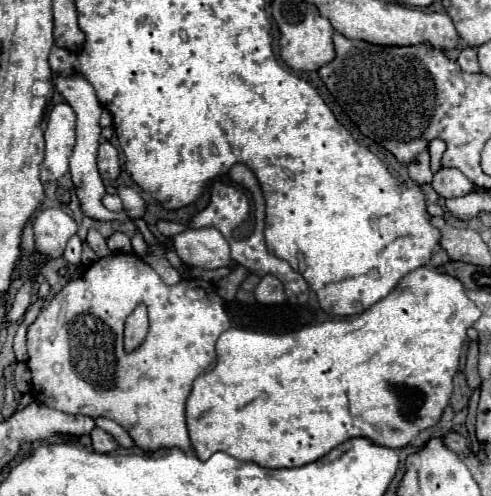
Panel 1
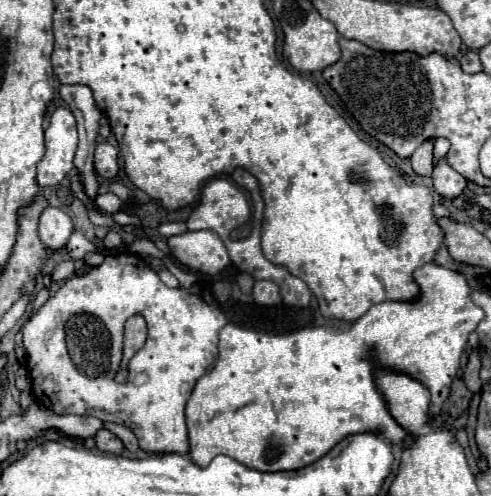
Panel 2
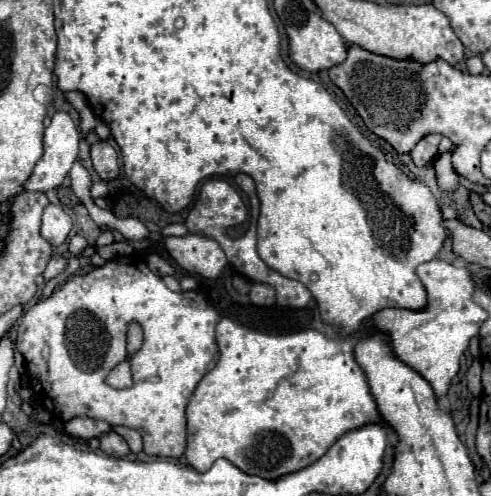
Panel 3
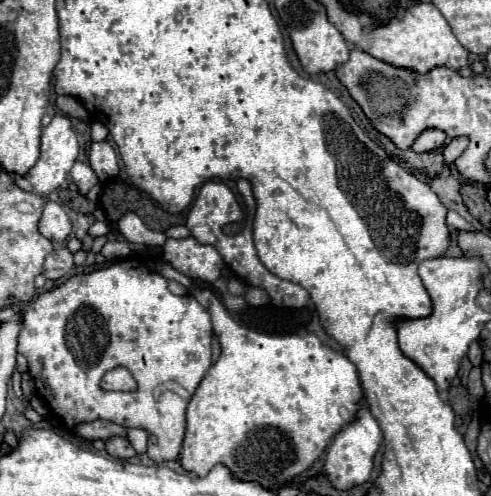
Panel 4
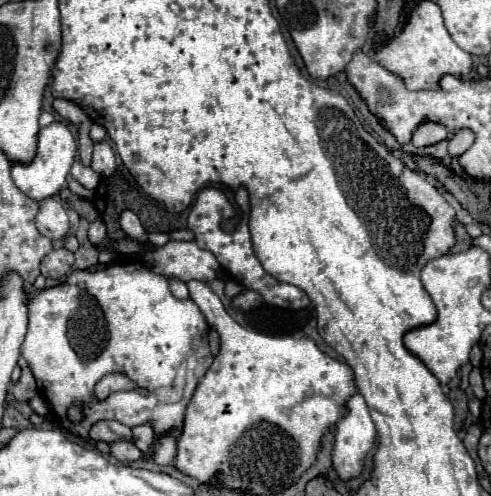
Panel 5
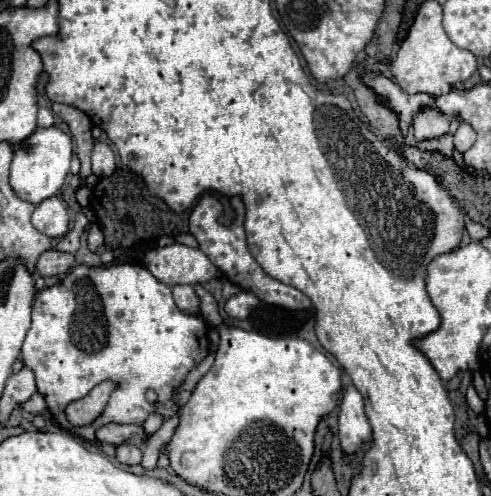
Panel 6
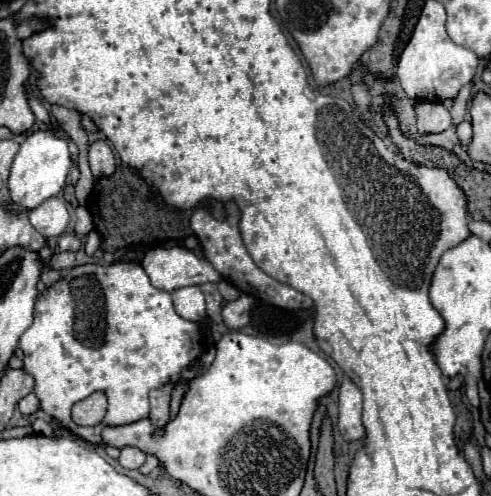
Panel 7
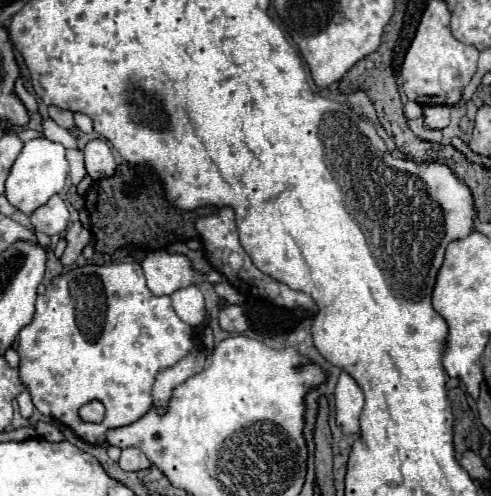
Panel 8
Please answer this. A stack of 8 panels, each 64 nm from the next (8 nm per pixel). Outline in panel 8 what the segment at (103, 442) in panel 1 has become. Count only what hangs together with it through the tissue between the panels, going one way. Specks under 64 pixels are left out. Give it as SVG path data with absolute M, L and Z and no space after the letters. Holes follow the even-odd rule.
M124 448L118 464L122 470L132 470L132 472L150 468L150 460L146 458L146 454L140 448Z

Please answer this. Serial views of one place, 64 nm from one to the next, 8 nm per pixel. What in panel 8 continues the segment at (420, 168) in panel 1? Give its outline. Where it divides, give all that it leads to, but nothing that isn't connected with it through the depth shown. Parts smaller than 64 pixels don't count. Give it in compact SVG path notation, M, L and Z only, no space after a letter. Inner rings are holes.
M422 106L424 110L424 126L442 130L450 122L450 106Z

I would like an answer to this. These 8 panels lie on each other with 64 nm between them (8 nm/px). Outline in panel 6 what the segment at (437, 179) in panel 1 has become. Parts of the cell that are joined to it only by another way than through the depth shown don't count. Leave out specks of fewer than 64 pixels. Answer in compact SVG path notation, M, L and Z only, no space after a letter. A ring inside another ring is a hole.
M460 126L454 134L454 150L466 152L474 144L474 130L470 126Z

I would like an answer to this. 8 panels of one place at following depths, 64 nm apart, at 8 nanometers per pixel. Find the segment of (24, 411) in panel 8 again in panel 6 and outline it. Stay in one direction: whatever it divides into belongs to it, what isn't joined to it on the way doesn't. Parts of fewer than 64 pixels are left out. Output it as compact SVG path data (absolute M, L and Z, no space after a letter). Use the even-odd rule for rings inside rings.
M34 394L28 402L24 402L22 404L24 406L24 410L28 410L28 412L32 412L32 414L42 414L44 410L46 410L46 400L40 396L40 394Z

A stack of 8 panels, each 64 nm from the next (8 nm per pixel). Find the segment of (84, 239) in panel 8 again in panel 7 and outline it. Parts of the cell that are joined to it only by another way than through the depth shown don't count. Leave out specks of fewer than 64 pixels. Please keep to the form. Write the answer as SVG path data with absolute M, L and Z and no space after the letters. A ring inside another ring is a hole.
M62 252L62 254L50 254L50 268L52 270L66 270L74 266L74 252Z

